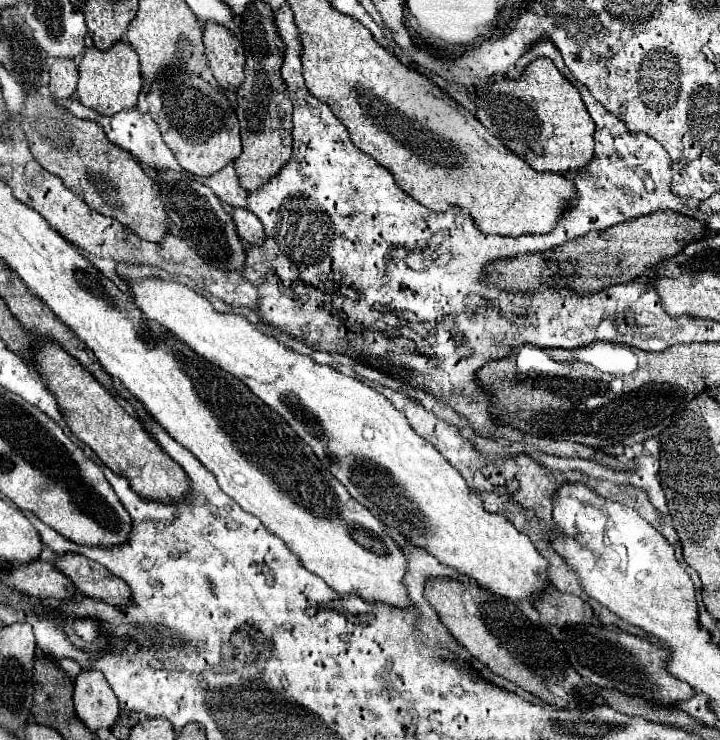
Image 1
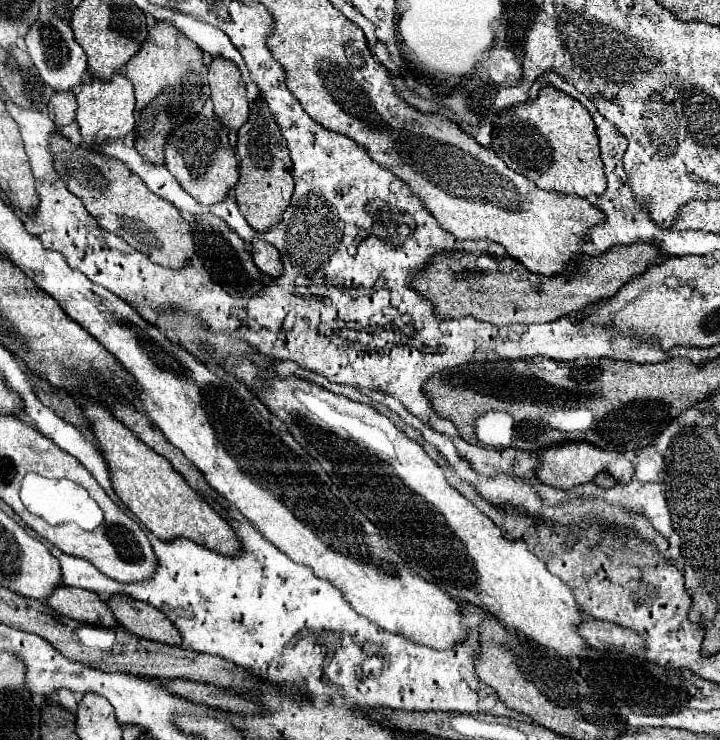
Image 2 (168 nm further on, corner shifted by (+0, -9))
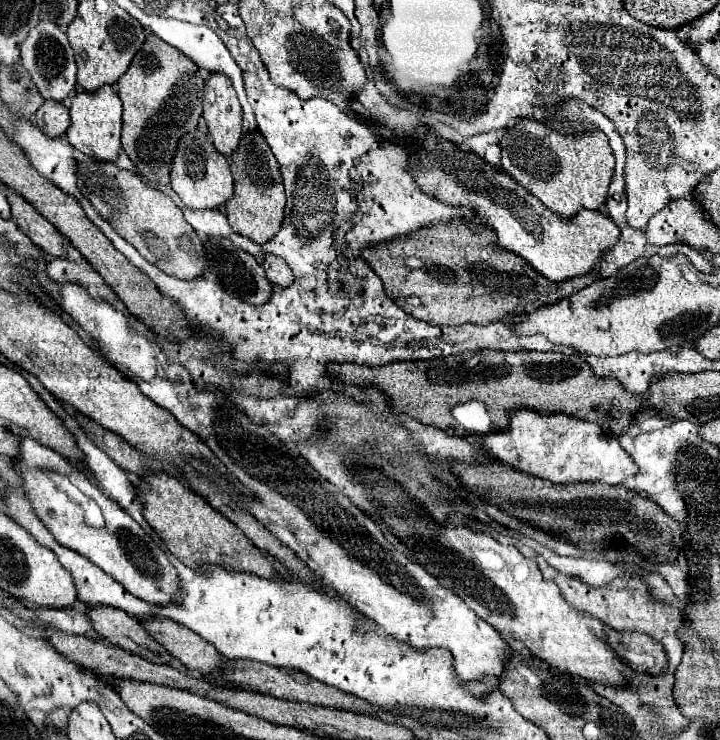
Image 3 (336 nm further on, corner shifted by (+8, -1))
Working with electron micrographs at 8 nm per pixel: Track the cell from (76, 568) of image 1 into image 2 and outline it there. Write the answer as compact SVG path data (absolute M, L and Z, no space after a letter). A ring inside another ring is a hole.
M112 596L108 598L108 604L112 606L112 610L116 610L116 618L120 618L120 624L132 634L160 644L182 644L182 636L176 626L154 606L148 606L128 596Z

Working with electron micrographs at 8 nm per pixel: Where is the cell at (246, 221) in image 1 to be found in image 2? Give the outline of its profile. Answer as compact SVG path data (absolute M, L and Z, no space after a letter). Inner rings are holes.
M256 240L250 244L250 252L252 252L252 258L256 262L256 266L266 274L266 276L272 276L272 278L278 278L282 276L282 260L280 260L280 254L278 250L264 242L264 240Z

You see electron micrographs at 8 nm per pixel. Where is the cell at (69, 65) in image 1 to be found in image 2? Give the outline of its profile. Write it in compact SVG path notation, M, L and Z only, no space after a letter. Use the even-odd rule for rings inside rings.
M56 92L50 98L48 112L50 112L50 118L54 120L56 128L72 124L76 120L76 96L74 96L74 92L68 92L68 94Z

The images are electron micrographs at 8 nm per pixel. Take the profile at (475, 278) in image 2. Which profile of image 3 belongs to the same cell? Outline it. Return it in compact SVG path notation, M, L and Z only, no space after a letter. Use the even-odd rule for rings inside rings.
M466 220L438 222L434 226L412 232L406 238L394 238L392 242L376 244L372 248L366 248L362 258L366 258L366 262L374 268L374 272L382 278L388 296L392 296L404 310L408 310L408 314L430 324L502 322L514 316L530 314L546 304L556 302L558 298L566 298L598 278L598 274L592 272L580 278L570 278L568 282L546 282L544 276L538 276L536 270L532 270L532 266L528 266L516 254L502 250L492 240L484 240L480 236L476 240L476 222Z

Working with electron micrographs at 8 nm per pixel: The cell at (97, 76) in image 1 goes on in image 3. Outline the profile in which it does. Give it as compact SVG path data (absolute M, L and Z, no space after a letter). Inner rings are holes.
M102 86L100 92L74 92L70 98L72 124L66 132L70 144L82 154L96 160L114 160L120 152L120 130L122 130L122 102L112 86Z

